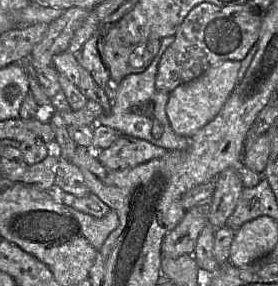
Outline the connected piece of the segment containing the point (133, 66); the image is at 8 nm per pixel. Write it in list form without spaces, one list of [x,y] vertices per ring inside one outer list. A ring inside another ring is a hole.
[[[112,27],[103,39],[103,52],[109,66],[110,78],[119,84],[128,75],[142,73],[155,58],[159,47],[159,39],[120,46],[117,28]]]

